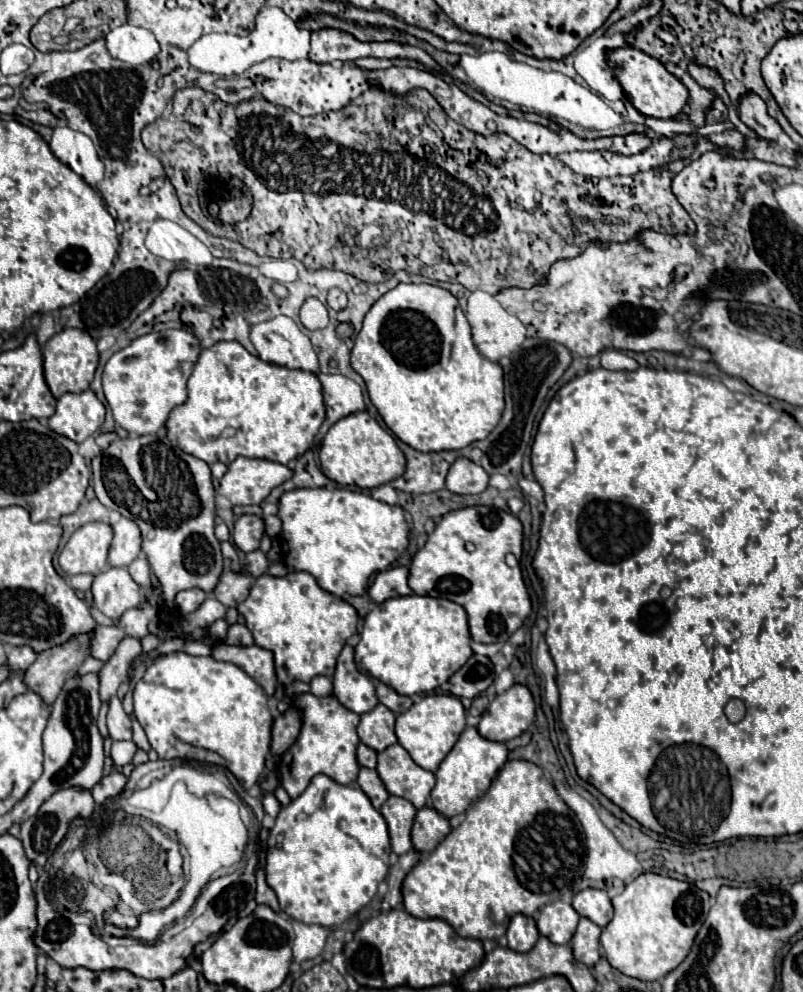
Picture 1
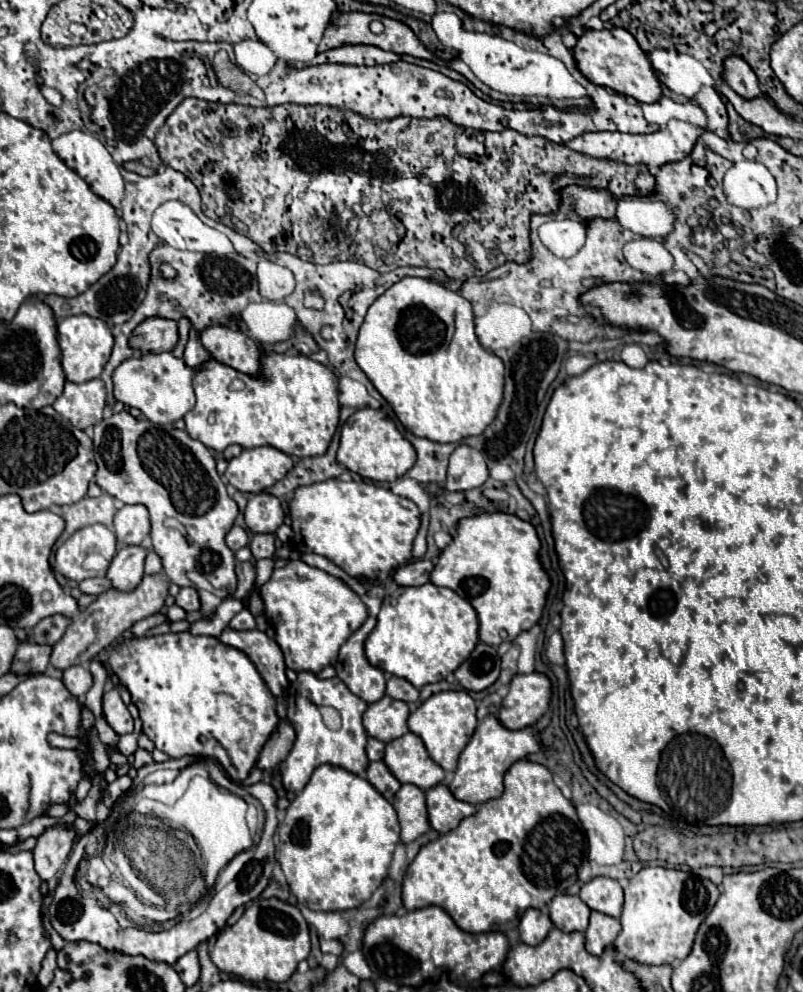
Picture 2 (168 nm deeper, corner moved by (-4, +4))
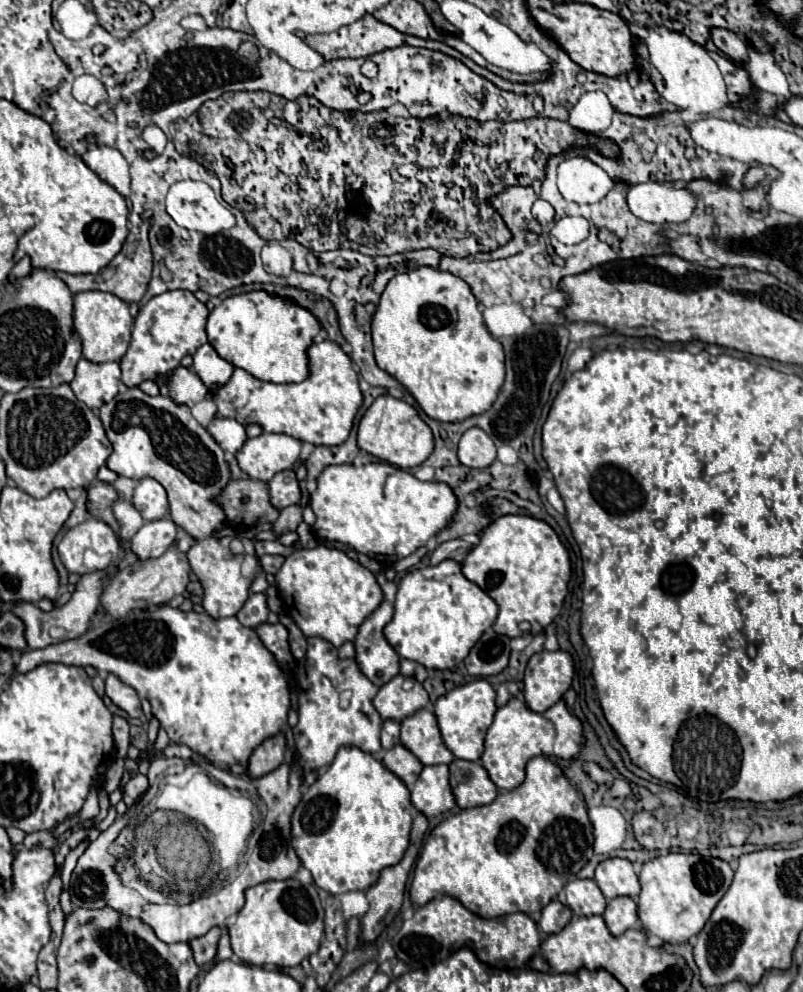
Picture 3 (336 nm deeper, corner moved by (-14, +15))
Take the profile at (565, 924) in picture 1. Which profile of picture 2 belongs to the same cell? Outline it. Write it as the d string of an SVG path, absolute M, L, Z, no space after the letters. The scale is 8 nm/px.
M559 894L549 904L549 916L563 932L585 932L589 926L589 914L591 908L579 896Z

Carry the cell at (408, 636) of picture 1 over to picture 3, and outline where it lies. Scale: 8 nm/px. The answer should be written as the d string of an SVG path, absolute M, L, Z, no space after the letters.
M443 561L435 567L423 567L407 573L401 583L399 591L395 597L395 615L393 619L385 625L383 635L389 641L389 645L405 659L421 663L425 669L451 669L457 663L461 663L475 641L493 625L497 617L497 605L495 601L481 591L475 583L465 579L461 573L461 565L455 561Z

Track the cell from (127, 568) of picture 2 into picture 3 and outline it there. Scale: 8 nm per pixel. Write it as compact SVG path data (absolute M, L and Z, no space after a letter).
M159 519L145 523L131 539L131 551L139 561L147 561L163 555L175 541L177 527L171 519Z

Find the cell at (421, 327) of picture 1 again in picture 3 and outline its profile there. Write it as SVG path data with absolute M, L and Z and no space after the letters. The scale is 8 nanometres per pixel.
M419 267L409 273L395 275L381 295L381 301L371 321L375 361L383 371L395 377L411 395L415 395L415 401L431 419L459 423L473 415L481 415L495 403L499 389L503 387L503 345L487 331L477 305L479 303L471 287L463 279L433 267Z

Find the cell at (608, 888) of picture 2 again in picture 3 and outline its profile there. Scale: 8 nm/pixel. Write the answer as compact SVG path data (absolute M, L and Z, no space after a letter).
M605 859L595 871L595 883L607 901L615 897L637 897L639 881L627 859Z

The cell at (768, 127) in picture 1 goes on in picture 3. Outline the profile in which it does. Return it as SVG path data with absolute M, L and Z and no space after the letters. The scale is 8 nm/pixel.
M713 29L713 43L717 49L735 63L749 63L749 47L743 39L739 39L733 31Z

